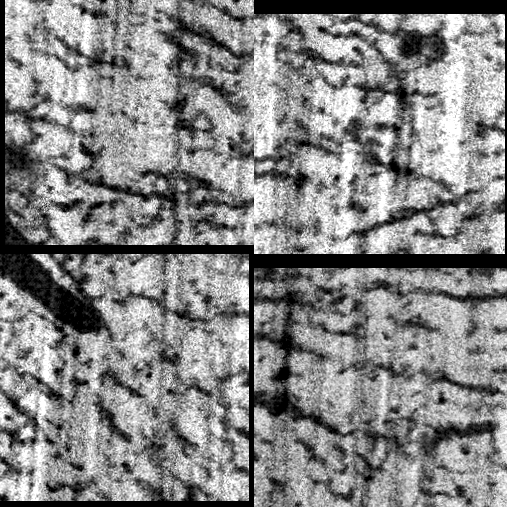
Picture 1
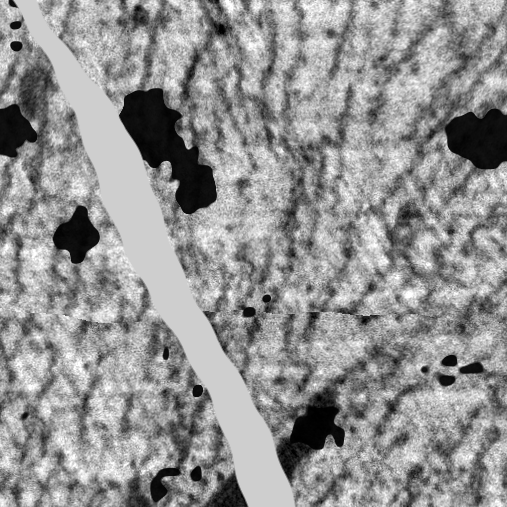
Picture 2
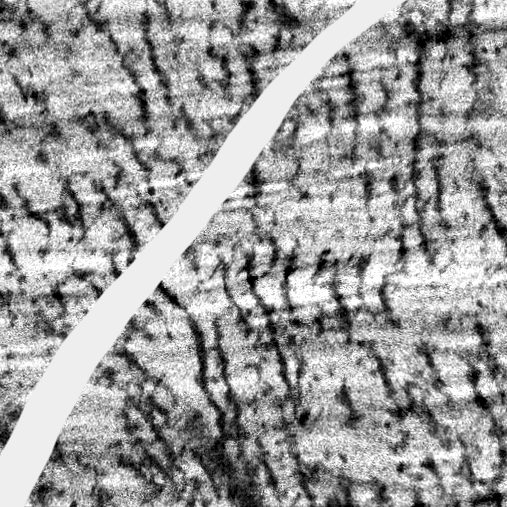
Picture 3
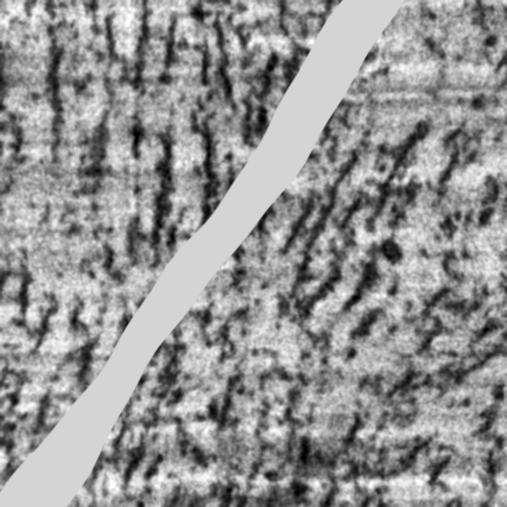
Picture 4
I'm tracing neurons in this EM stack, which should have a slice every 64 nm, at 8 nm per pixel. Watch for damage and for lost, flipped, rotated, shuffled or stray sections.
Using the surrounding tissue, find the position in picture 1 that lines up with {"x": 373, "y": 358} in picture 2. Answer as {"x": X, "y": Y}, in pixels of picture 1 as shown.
{"x": 132, "y": 367}

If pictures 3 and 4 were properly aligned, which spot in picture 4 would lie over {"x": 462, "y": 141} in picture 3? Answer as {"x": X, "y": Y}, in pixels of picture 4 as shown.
{"x": 31, "y": 120}

